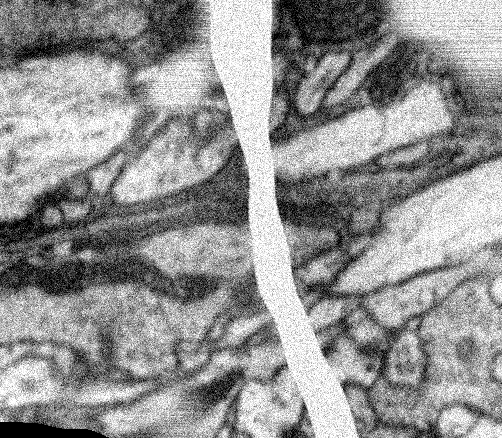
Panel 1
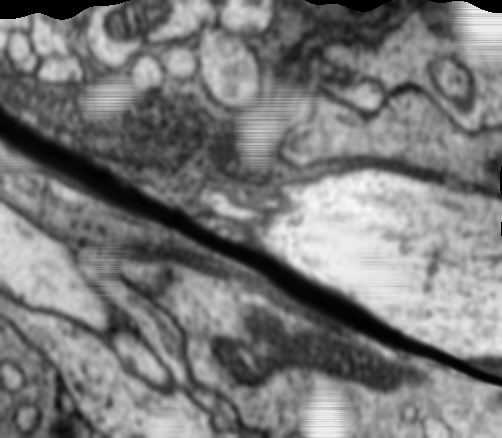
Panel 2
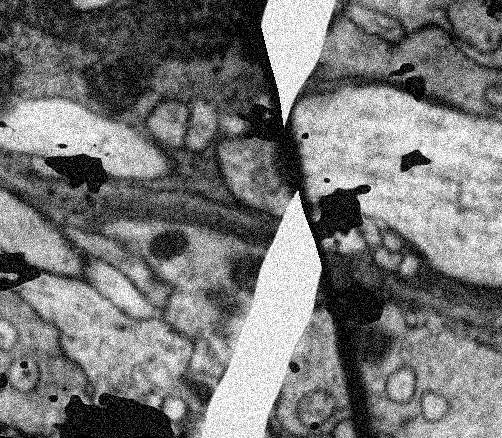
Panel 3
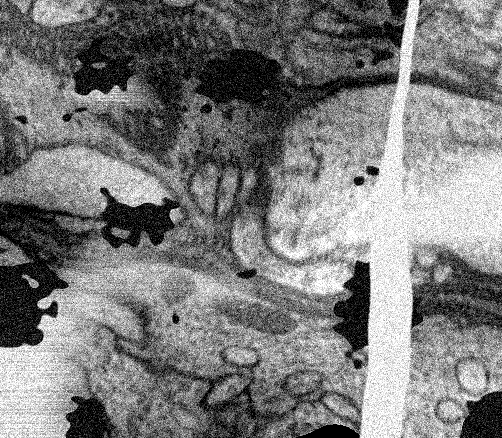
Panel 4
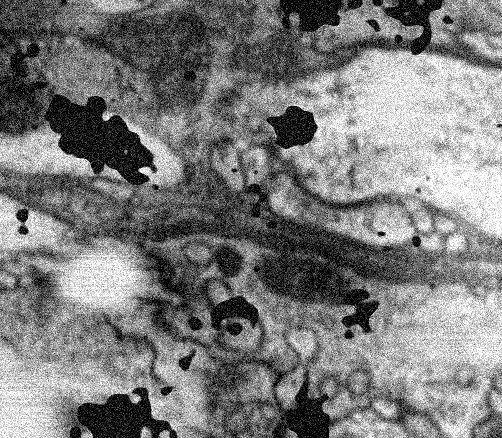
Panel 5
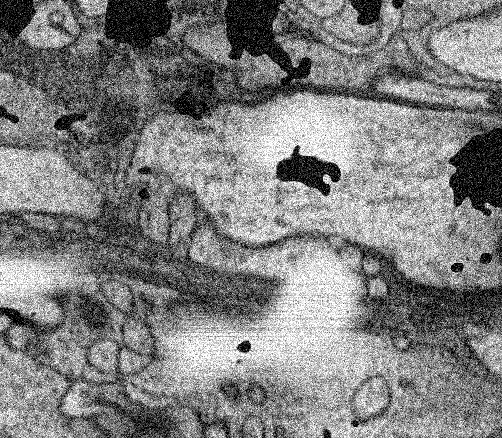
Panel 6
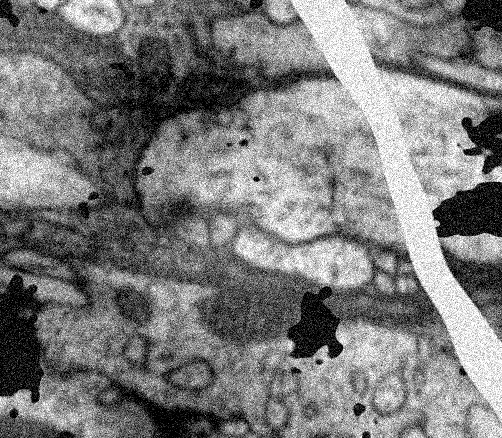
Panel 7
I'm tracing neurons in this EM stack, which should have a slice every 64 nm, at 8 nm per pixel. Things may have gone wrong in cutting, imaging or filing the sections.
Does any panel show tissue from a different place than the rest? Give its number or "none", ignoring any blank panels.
none

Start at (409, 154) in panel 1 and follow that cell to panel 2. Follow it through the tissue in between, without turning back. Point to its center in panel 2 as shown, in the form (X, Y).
(71, 196)

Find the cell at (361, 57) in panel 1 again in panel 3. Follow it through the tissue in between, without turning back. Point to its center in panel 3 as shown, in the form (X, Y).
(169, 121)

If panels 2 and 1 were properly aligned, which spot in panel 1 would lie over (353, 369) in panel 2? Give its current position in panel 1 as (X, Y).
(91, 279)

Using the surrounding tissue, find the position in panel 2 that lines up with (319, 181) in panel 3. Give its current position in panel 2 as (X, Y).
(298, 263)

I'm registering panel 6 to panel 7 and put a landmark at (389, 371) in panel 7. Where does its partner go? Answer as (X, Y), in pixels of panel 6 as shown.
(364, 379)

